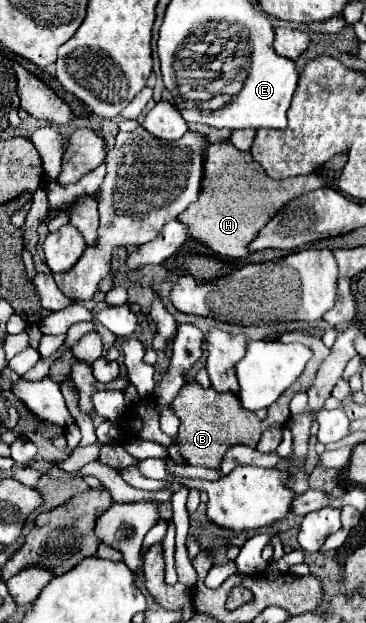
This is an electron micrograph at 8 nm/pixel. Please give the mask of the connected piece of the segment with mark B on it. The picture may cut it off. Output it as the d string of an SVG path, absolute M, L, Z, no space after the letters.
M289 331L283 333L279 337L279 341L286 343L289 339L297 340L303 345L309 345L313 349L313 359L309 361L309 365L305 367L305 373L277 399L277 405L269 407L269 415L267 419L259 421L257 415L253 411L247 411L241 407L239 397L233 393L215 393L213 389L203 389L197 383L185 383L179 391L179 395L173 401L173 411L177 413L177 417L181 419L179 425L179 447L181 447L181 455L191 463L191 465L203 465L203 467L217 467L221 463L221 457L225 455L225 451L231 445L243 443L249 447L255 447L261 433L265 429L269 429L271 425L275 427L283 427L289 421L289 403L293 399L295 393L299 391L309 391L313 385L313 379L317 375L317 369L321 365L321 361L329 355L329 349L323 345L323 341L317 335L309 335L303 331Z

